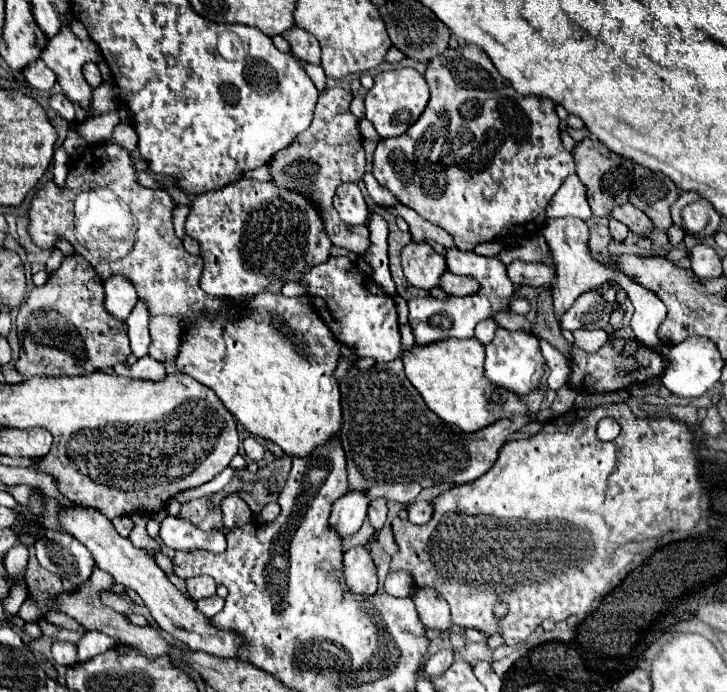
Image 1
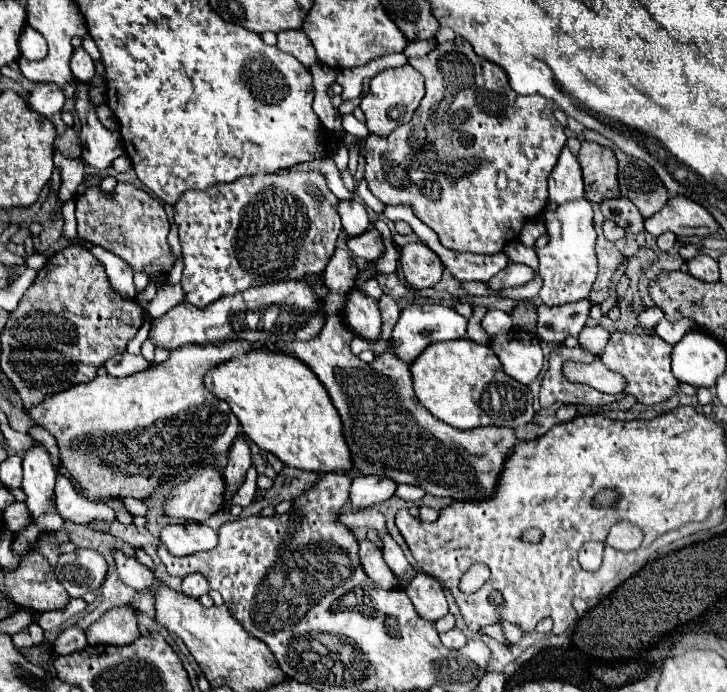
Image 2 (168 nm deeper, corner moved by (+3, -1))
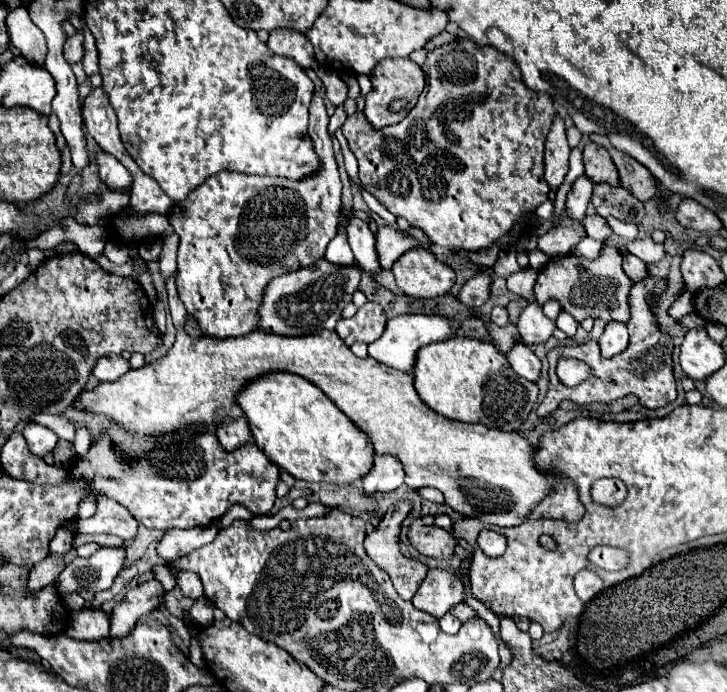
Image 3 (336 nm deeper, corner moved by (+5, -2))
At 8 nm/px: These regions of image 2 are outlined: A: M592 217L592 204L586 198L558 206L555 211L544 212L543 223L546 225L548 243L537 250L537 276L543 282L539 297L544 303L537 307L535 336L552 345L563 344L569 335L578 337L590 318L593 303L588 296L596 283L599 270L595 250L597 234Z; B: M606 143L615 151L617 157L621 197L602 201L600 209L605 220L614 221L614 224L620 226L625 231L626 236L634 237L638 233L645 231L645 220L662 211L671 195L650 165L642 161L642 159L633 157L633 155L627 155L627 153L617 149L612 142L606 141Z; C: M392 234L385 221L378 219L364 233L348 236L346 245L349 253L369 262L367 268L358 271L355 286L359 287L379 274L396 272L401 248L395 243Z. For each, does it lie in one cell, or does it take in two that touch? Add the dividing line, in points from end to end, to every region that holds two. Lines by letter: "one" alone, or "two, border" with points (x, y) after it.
A: two, border (587, 297), (557, 305), (543, 304)
B: two, border (621, 196), (625, 196), (639, 210), (644, 220)
C: two, border (370, 226), (379, 232), (384, 252), (369, 262)

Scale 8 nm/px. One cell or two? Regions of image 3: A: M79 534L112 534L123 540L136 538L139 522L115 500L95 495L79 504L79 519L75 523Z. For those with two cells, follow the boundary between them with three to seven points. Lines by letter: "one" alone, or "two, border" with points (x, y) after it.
A: two, border (93, 497), (96, 503), (96, 511), (89, 517), (79, 519)

